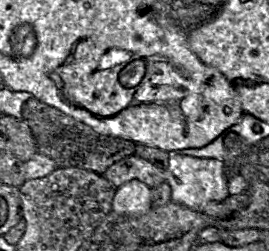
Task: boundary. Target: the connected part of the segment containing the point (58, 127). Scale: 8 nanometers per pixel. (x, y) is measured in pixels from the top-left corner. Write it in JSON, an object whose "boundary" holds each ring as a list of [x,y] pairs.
{"boundary":[[[36,97],[23,103],[22,119],[31,128],[38,152],[54,160],[58,167],[76,167],[103,174],[115,162],[135,154],[136,143],[133,141],[100,134],[87,124]]]}

